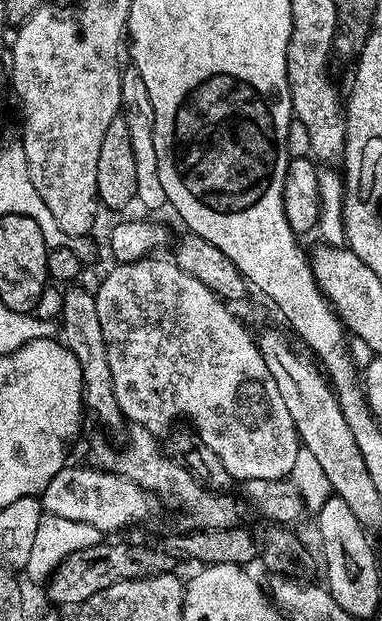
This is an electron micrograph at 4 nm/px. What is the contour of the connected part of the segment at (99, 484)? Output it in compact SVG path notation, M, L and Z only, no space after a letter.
M66 465L46 485L43 495L39 496L40 506L54 517L66 518L67 521L85 522L102 533L120 531L123 527L132 527L143 519L148 519L155 509L158 499L153 492L144 491L133 479L115 475L99 466L72 467Z

